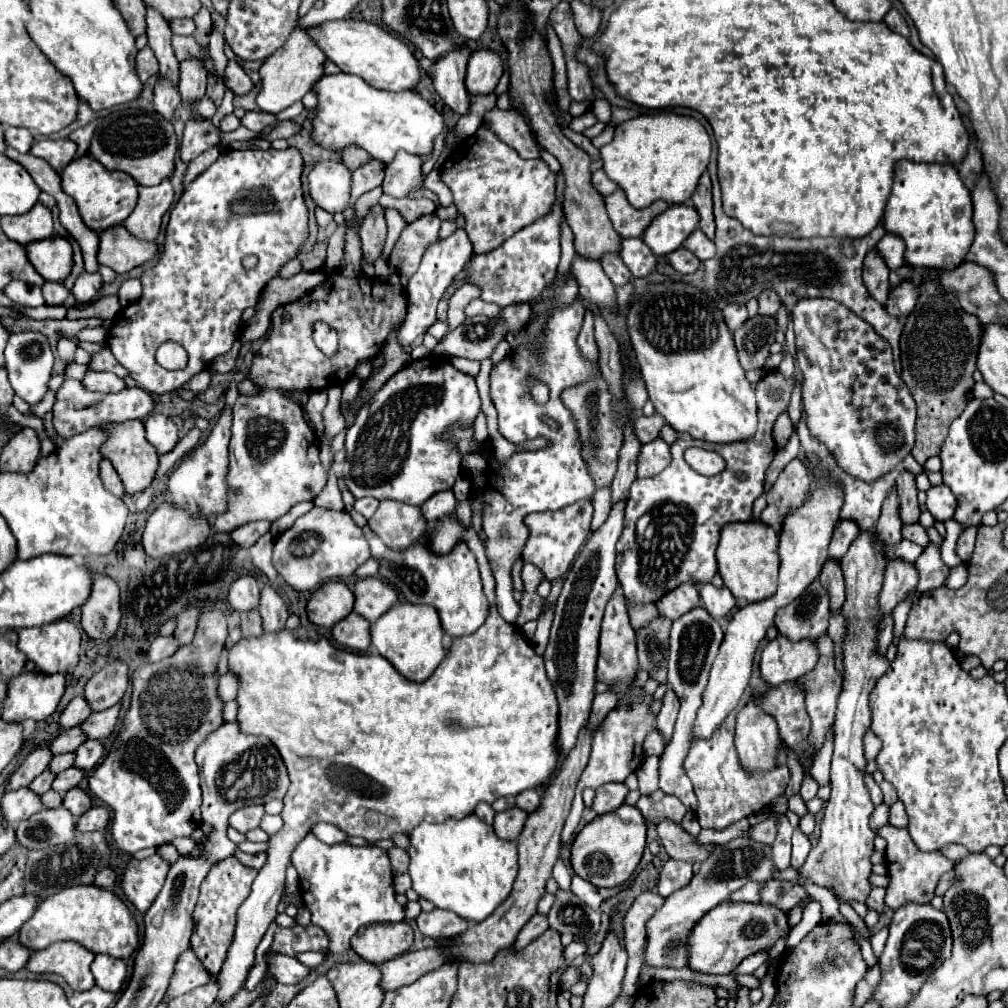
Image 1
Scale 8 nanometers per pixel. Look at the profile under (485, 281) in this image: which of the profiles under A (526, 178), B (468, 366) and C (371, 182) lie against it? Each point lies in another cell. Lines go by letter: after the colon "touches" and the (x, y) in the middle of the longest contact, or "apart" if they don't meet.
A: touches (517, 231)
B: apart
C: apart

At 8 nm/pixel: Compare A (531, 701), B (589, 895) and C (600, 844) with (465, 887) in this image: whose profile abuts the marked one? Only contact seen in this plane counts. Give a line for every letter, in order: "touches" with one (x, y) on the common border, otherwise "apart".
A: touches (439, 822)
B: apart
C: apart

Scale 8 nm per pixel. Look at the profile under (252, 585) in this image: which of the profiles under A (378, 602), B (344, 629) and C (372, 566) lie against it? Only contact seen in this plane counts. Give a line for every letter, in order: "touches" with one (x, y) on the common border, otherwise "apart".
A: apart
B: apart
C: apart

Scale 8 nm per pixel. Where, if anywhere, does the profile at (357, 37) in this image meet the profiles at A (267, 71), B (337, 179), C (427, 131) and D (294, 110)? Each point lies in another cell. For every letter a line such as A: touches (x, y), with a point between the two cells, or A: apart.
A: touches (317, 44)
B: apart
C: touches (376, 87)
D: apart

